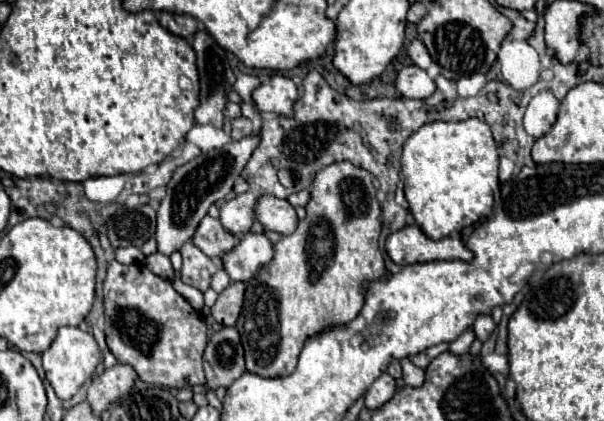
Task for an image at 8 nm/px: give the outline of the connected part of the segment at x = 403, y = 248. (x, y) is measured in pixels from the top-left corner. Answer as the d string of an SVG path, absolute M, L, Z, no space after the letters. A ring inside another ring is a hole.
M416 224L396 230L386 240L386 252L396 264L410 266L434 260L462 260L472 262L474 254L466 248L460 238L428 238Z

